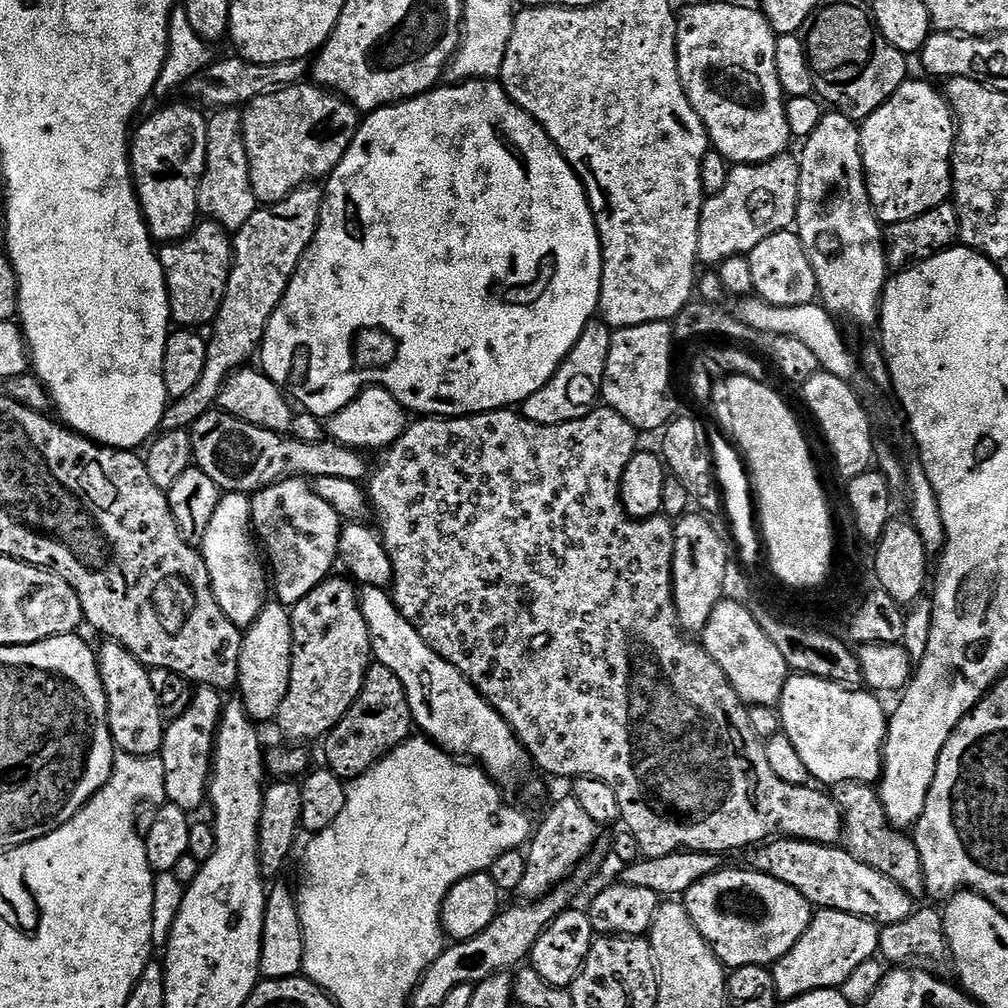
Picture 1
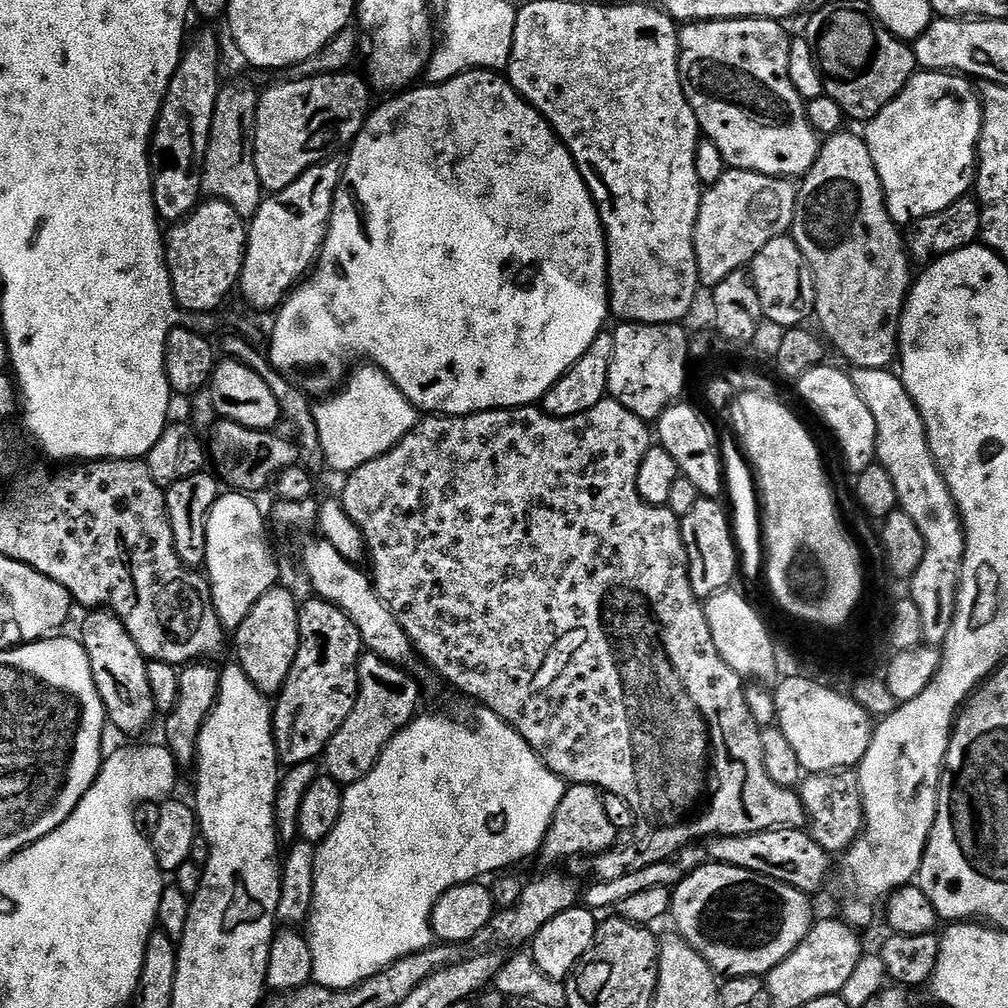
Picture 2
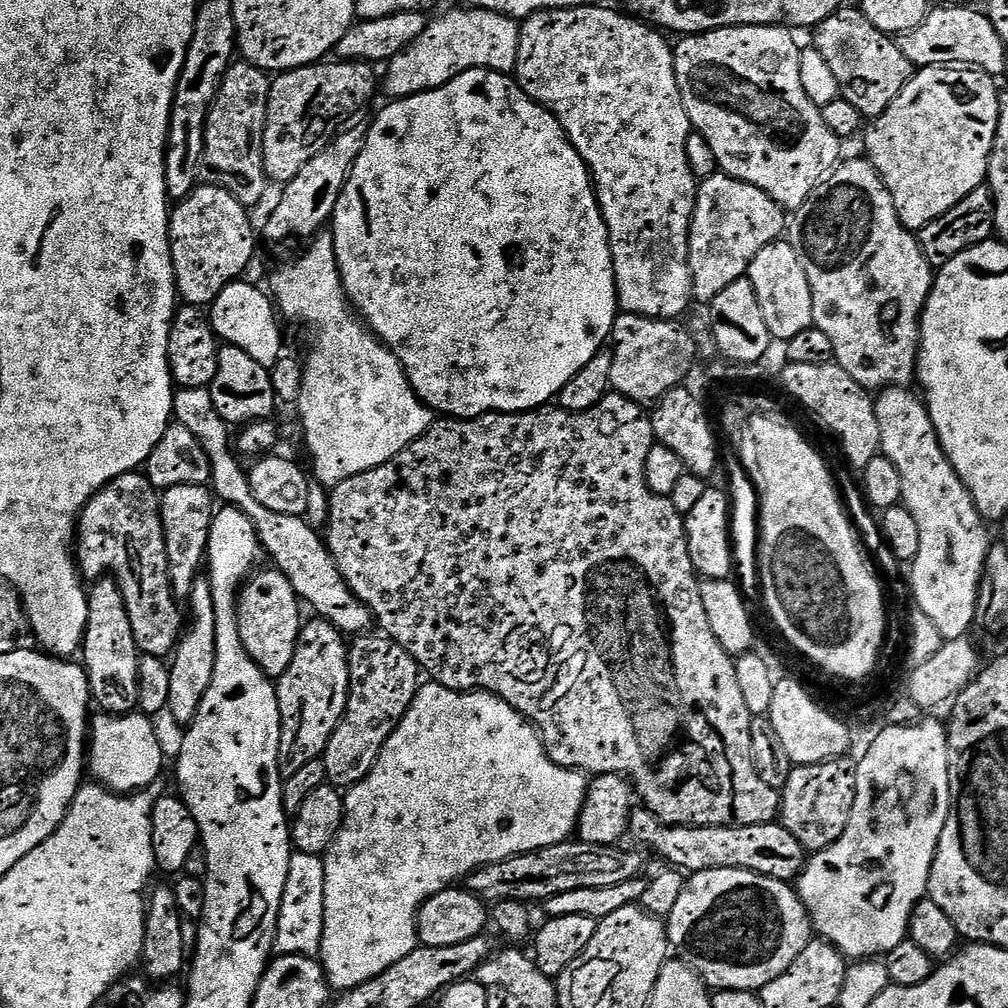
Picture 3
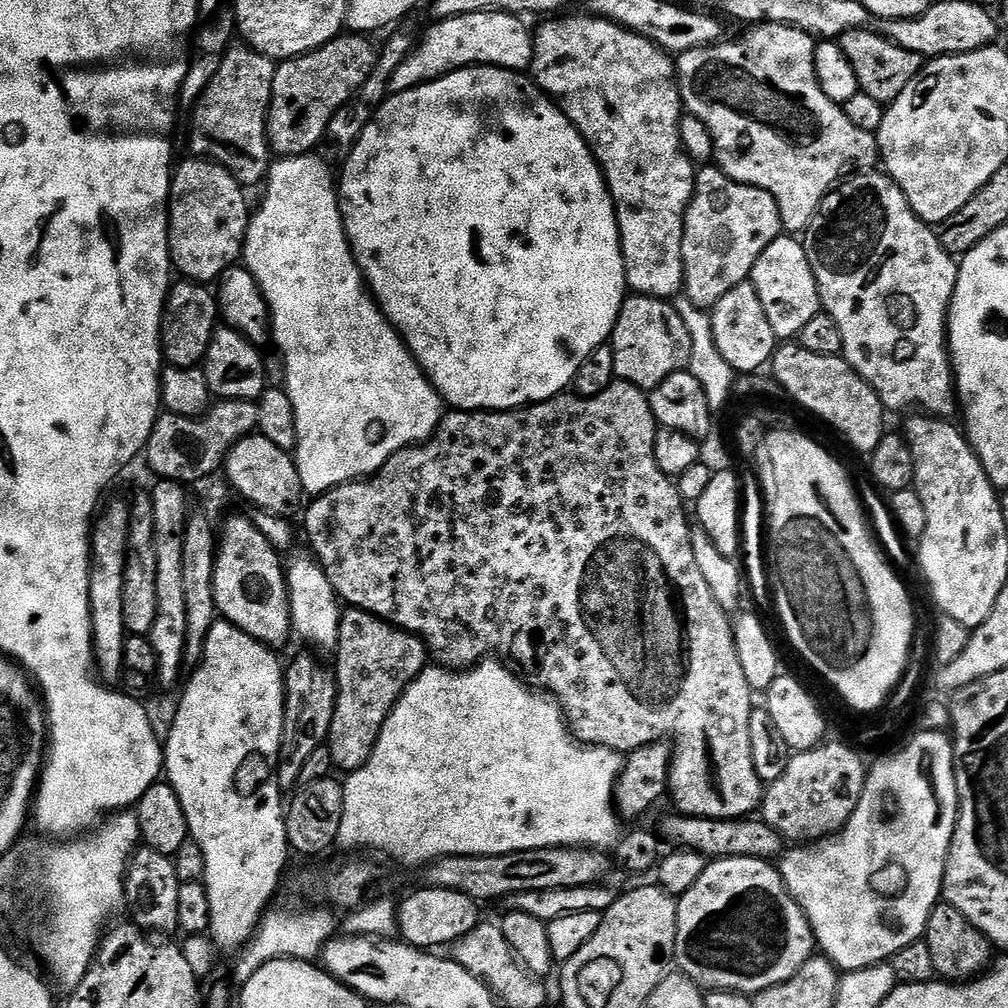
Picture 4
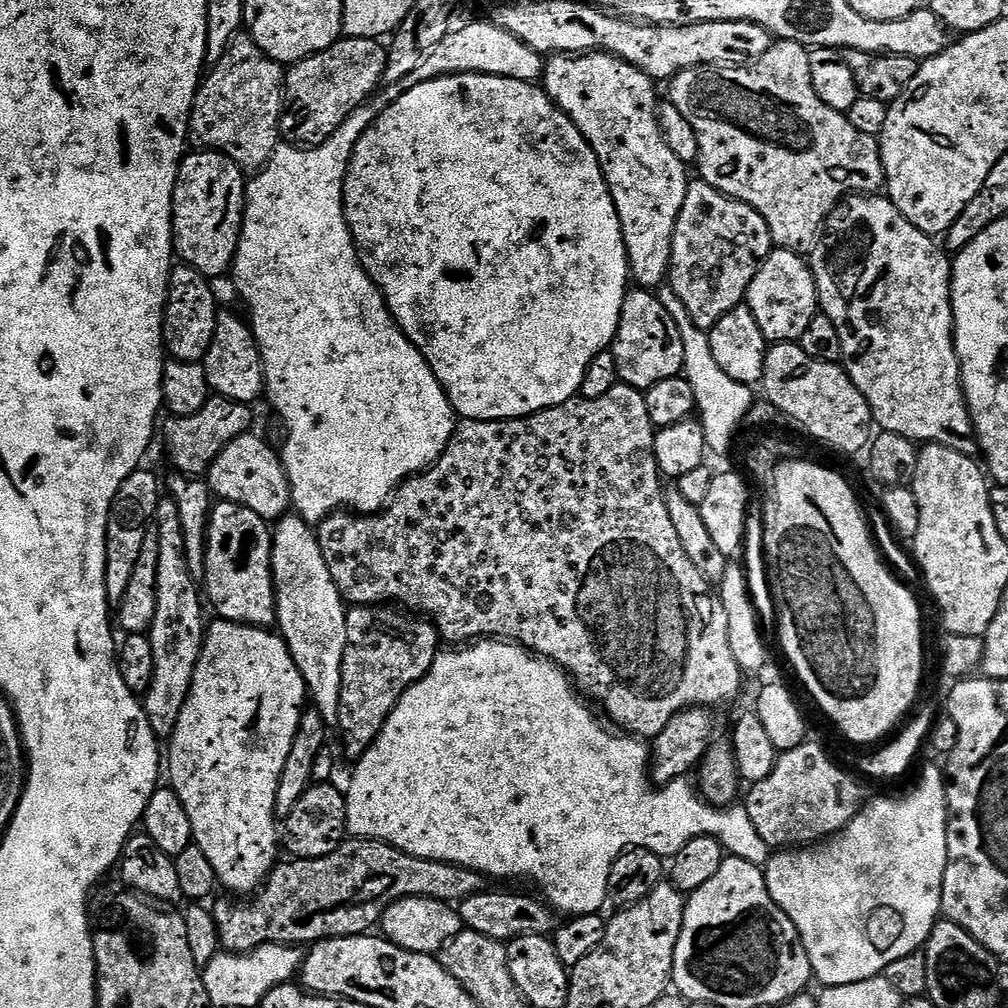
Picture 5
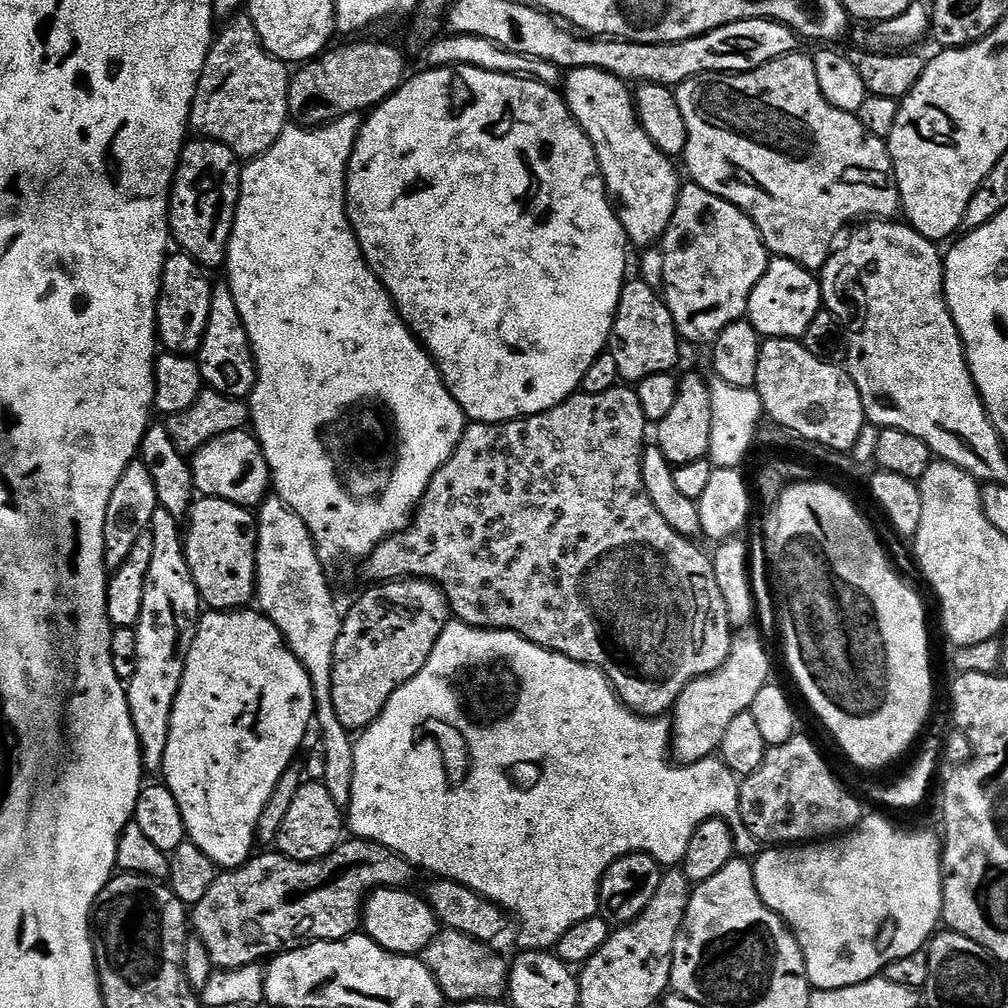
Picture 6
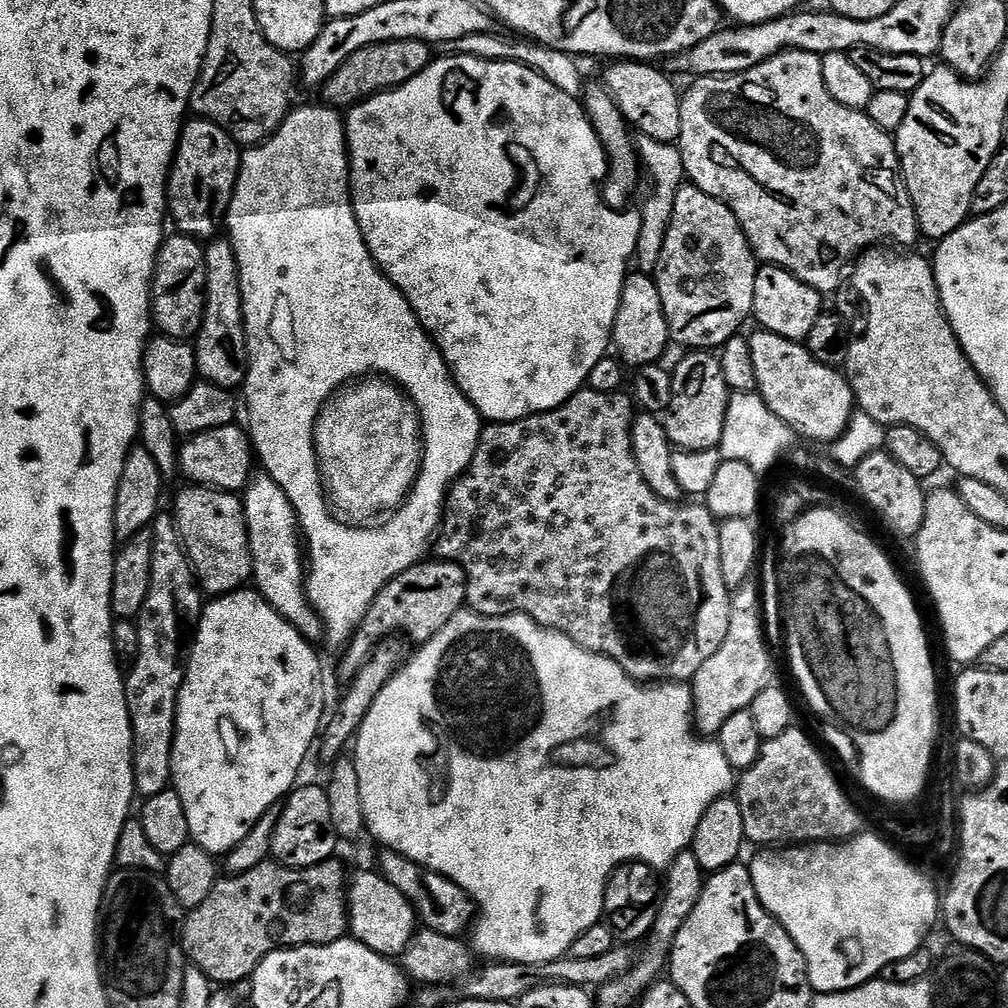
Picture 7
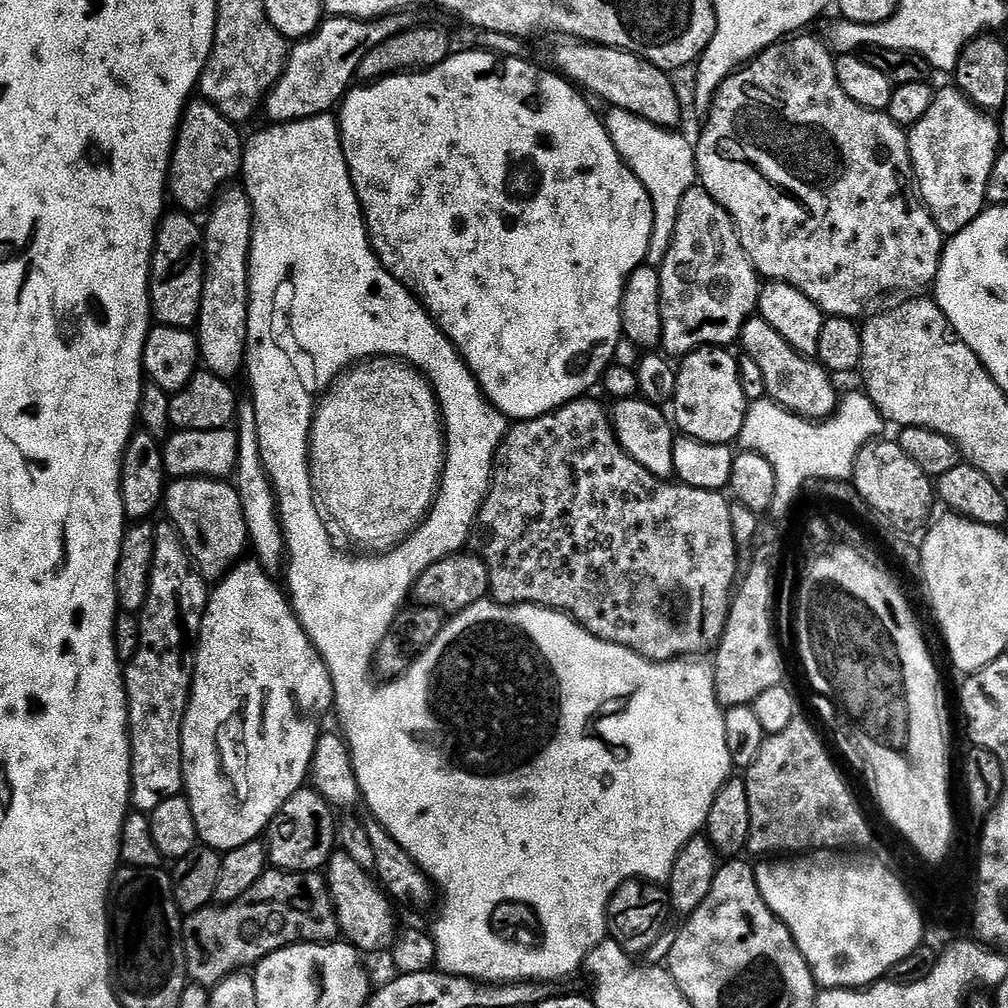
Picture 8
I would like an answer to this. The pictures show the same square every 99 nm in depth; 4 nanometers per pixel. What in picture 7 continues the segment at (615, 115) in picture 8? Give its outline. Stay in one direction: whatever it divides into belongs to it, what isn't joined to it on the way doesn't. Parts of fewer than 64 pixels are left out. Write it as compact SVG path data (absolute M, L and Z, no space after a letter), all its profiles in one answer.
M641 139L638 144L638 160L643 171L652 179L652 197L642 207L640 238L636 247L635 263L639 271L652 274L659 269L662 250L668 233L668 223L672 221L675 198L680 185L686 180L686 163L676 144L663 144L657 140Z

